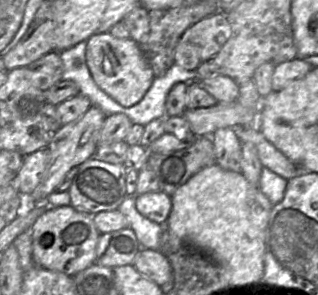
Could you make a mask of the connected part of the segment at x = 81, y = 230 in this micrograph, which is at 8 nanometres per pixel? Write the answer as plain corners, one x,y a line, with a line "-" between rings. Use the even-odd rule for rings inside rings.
72,205
48,207
32,226
33,261
42,268
74,276
95,263
100,234
93,222
93,215
-
46,233
53,235
53,243
49,247
41,244
41,238

